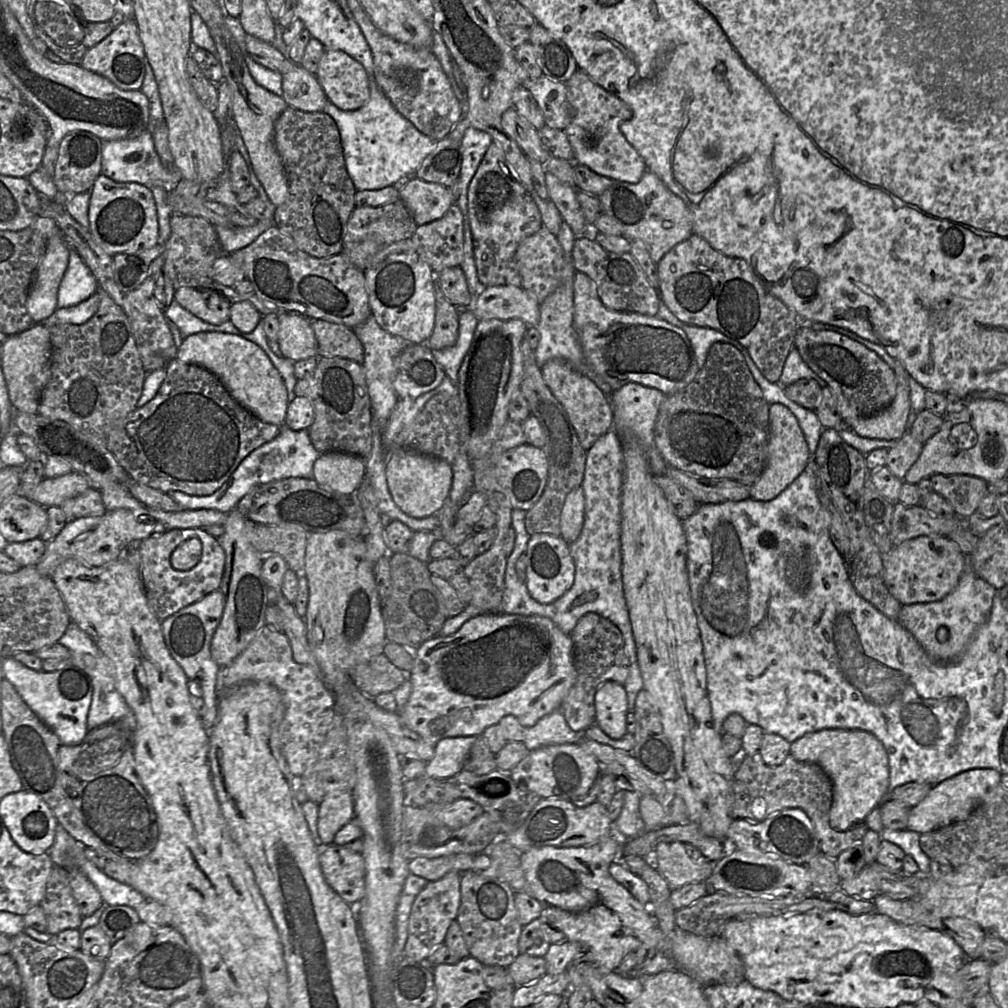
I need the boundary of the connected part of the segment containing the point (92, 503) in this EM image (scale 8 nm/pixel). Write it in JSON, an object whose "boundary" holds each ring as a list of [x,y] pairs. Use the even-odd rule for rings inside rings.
{"boundary":[[[89,488],[80,495],[65,500],[61,505],[66,522],[104,515],[107,510],[99,490]]]}

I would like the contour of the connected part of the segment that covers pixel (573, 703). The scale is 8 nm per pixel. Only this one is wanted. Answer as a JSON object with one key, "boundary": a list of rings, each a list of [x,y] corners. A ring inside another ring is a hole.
{"boundary":[[[590,612],[577,623],[571,638],[574,647],[576,680],[560,705],[567,724],[576,732],[584,732],[595,724],[595,693],[606,681],[624,684],[629,675],[629,661],[620,629],[609,619]]]}

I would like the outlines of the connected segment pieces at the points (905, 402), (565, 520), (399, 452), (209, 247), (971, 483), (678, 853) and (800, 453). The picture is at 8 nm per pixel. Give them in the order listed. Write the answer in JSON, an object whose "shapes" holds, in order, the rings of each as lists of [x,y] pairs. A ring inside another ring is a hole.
{"shapes":[[[[856,334],[854,340],[874,351],[888,364],[895,373],[897,390],[895,398],[887,407],[871,416],[858,417],[855,421],[849,421],[847,428],[853,430],[861,437],[882,440],[898,440],[906,432],[906,422],[911,410],[915,413],[925,410],[926,389],[907,372],[900,360],[890,355],[883,347],[861,338]]],[[[577,487],[566,497],[560,515],[560,536],[573,543],[580,535],[584,524],[585,496],[583,488]]],[[[388,448],[385,453],[386,480],[395,504],[408,516],[426,518],[443,507],[452,485],[452,467],[445,461],[406,448]]],[[[172,214],[171,236],[165,244],[163,271],[176,290],[189,287],[220,292],[224,286],[210,277],[214,262],[227,254],[220,244],[216,227],[206,219],[182,214]]],[[[933,474],[929,478],[934,492],[944,497],[963,519],[975,514],[987,492],[987,482],[965,474]]],[[[661,842],[654,848],[655,868],[666,879],[670,888],[677,889],[691,883],[706,881],[713,871],[713,864],[693,860],[682,842]]],[[[770,404],[766,463],[759,478],[750,486],[750,497],[759,501],[774,499],[805,470],[809,457],[807,442],[795,415],[783,404]]]]}

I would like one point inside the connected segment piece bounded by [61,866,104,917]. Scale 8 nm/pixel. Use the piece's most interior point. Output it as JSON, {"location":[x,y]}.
{"location":[87,897]}

